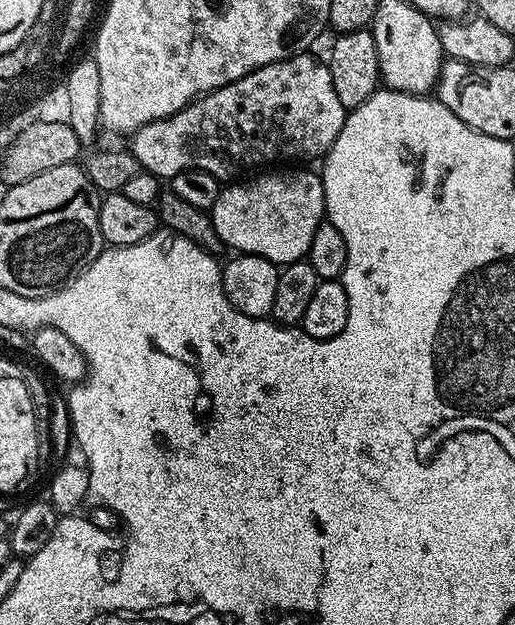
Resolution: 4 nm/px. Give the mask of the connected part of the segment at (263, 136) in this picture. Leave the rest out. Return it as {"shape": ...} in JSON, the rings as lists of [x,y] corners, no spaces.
{"shape":[[[313,53],[293,54],[291,58],[285,58],[279,62],[268,64],[264,68],[256,68],[256,72],[248,72],[240,80],[236,80],[227,86],[221,86],[219,90],[211,90],[210,93],[202,95],[201,98],[195,98],[193,102],[176,112],[170,118],[161,118],[155,122],[150,122],[144,128],[140,128],[129,139],[128,150],[134,154],[139,162],[141,169],[147,170],[149,174],[155,174],[160,180],[169,180],[176,177],[185,170],[203,170],[212,172],[220,180],[238,180],[243,177],[245,170],[257,171],[259,168],[266,168],[269,162],[286,162],[282,164],[306,164],[309,158],[321,159],[332,148],[336,136],[340,136],[340,128],[344,128],[346,123],[347,110],[344,104],[340,104],[340,99],[336,97],[336,88],[332,85],[332,72],[325,61],[313,58]]]}

